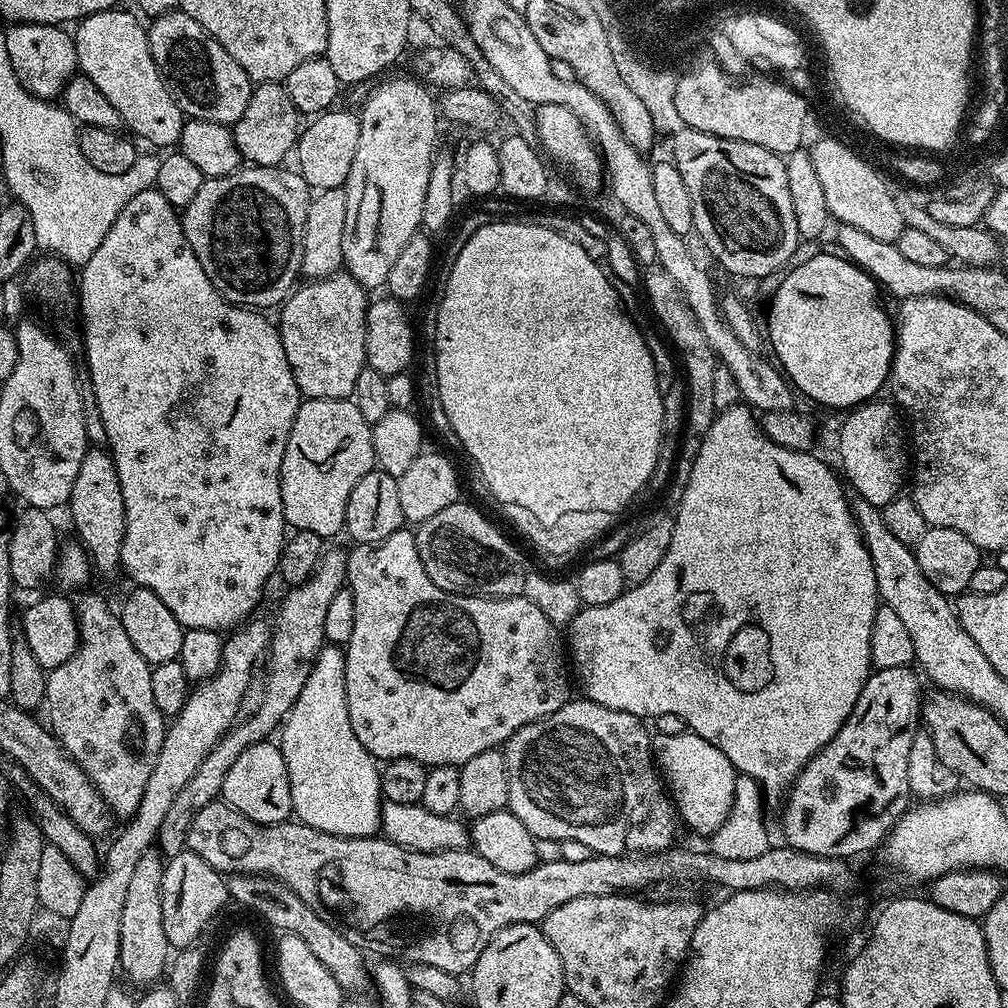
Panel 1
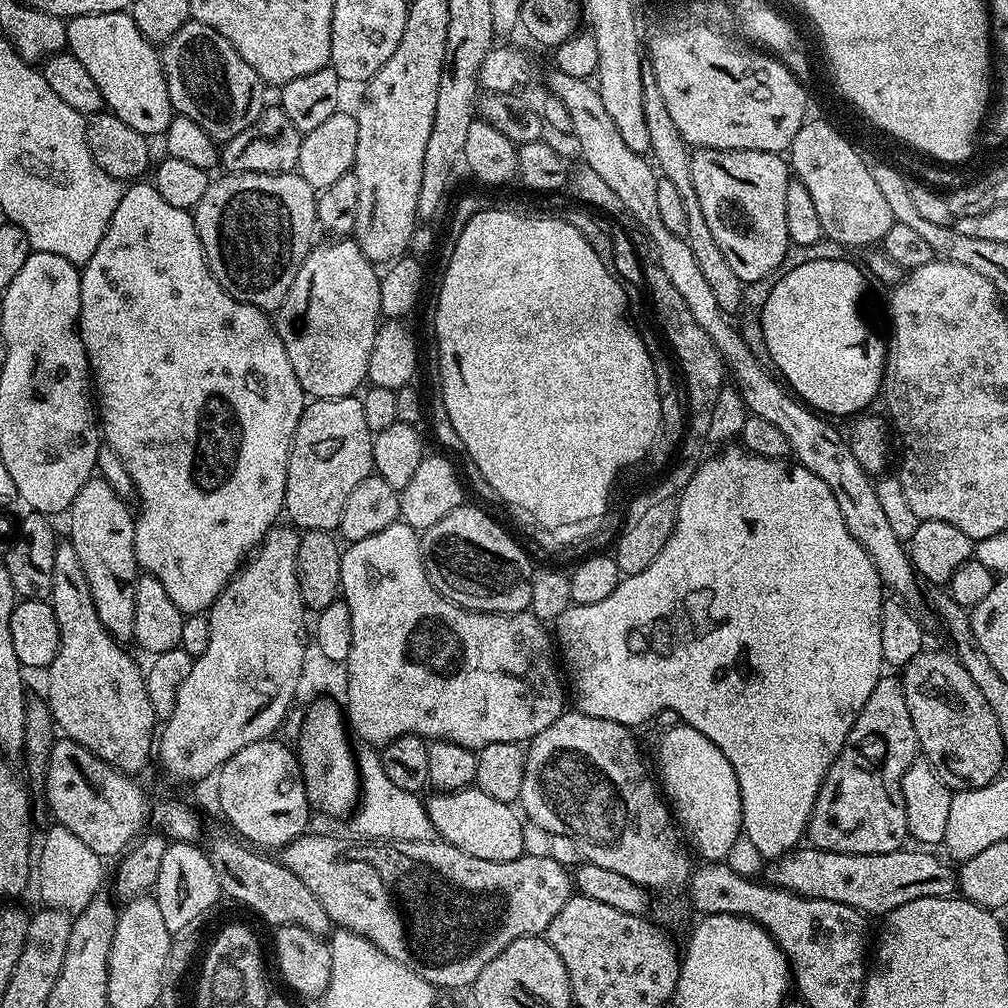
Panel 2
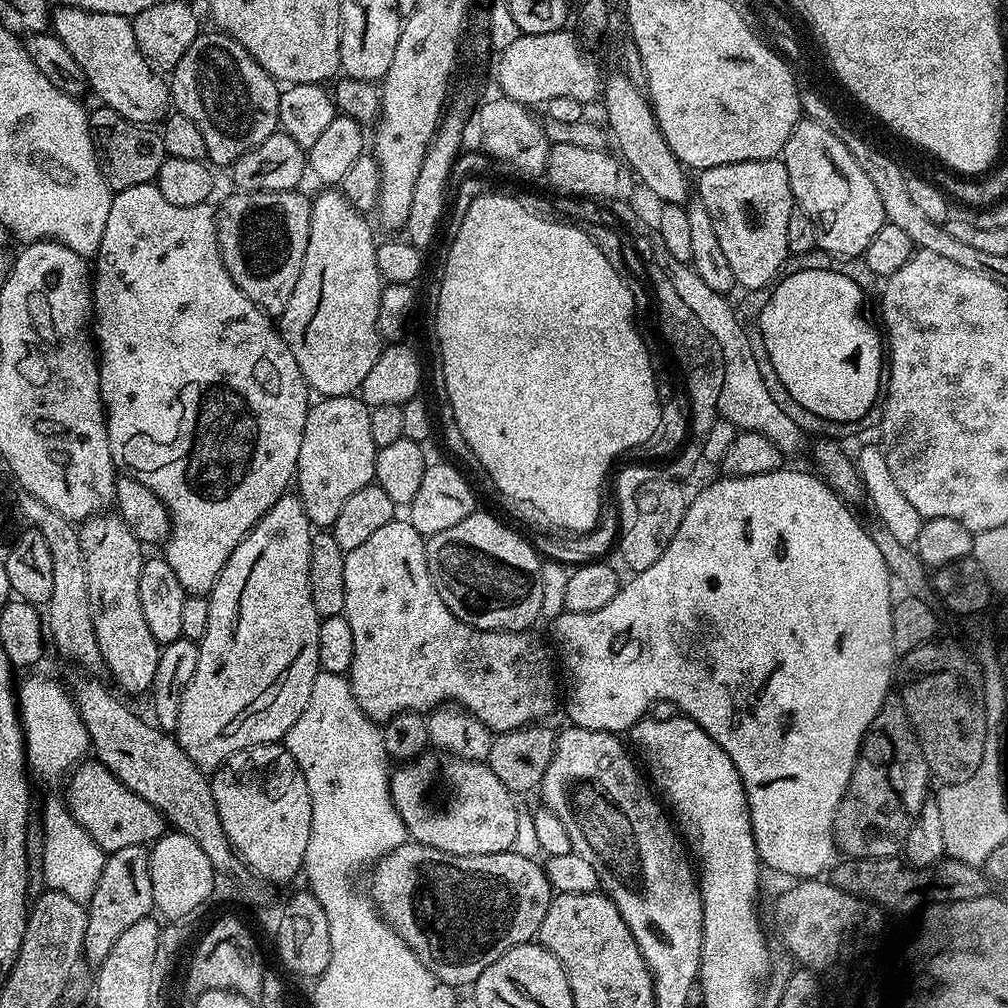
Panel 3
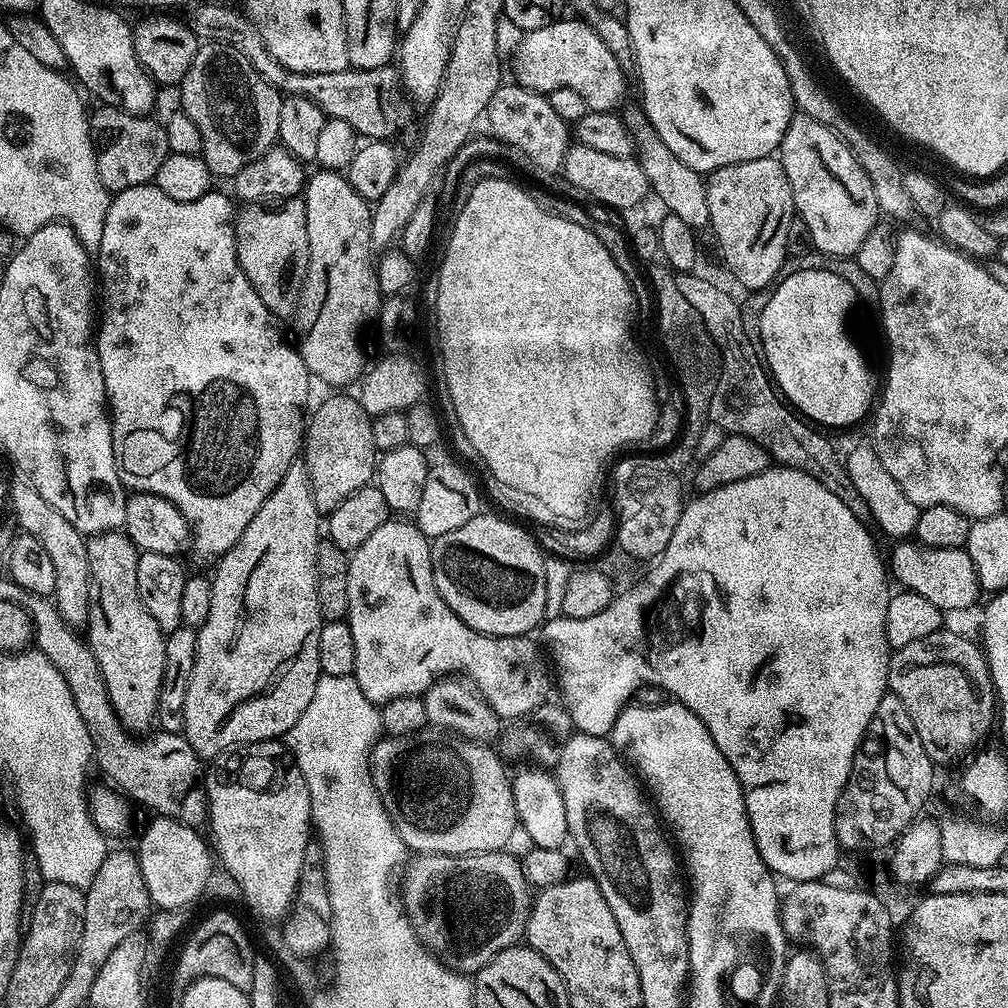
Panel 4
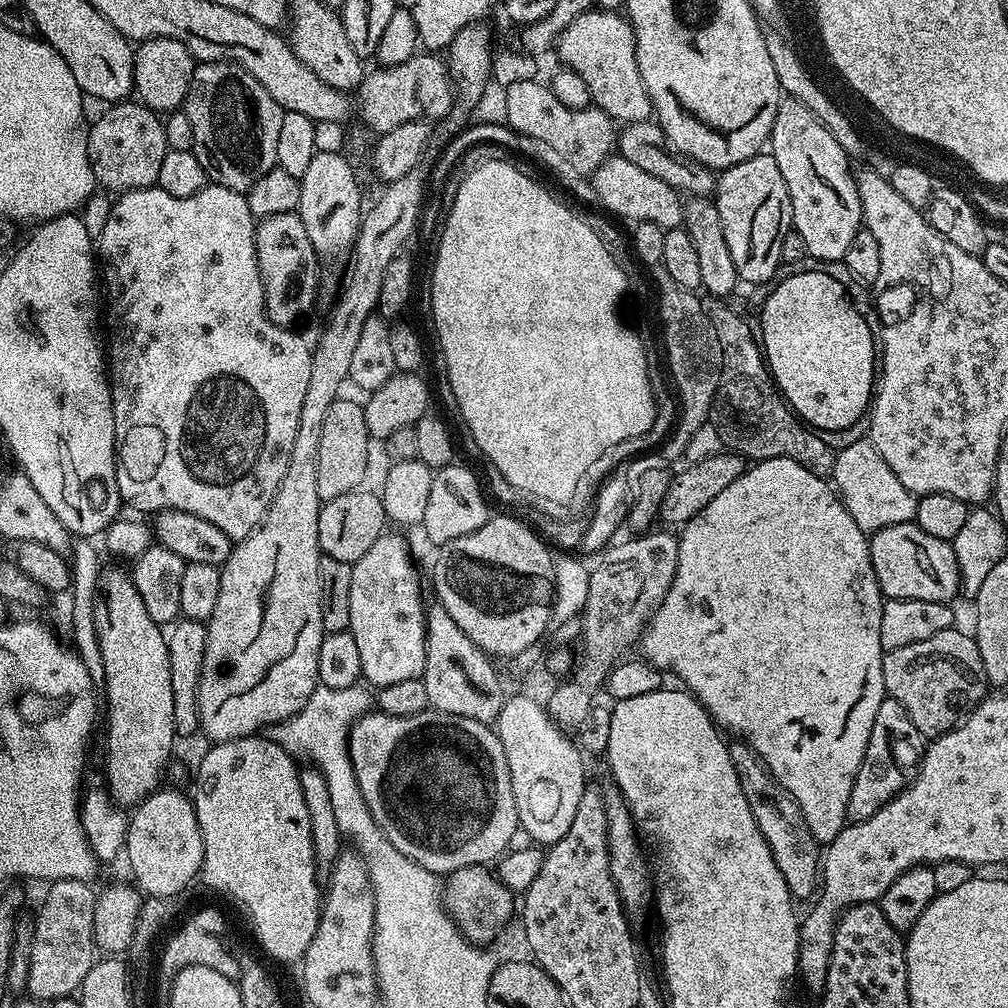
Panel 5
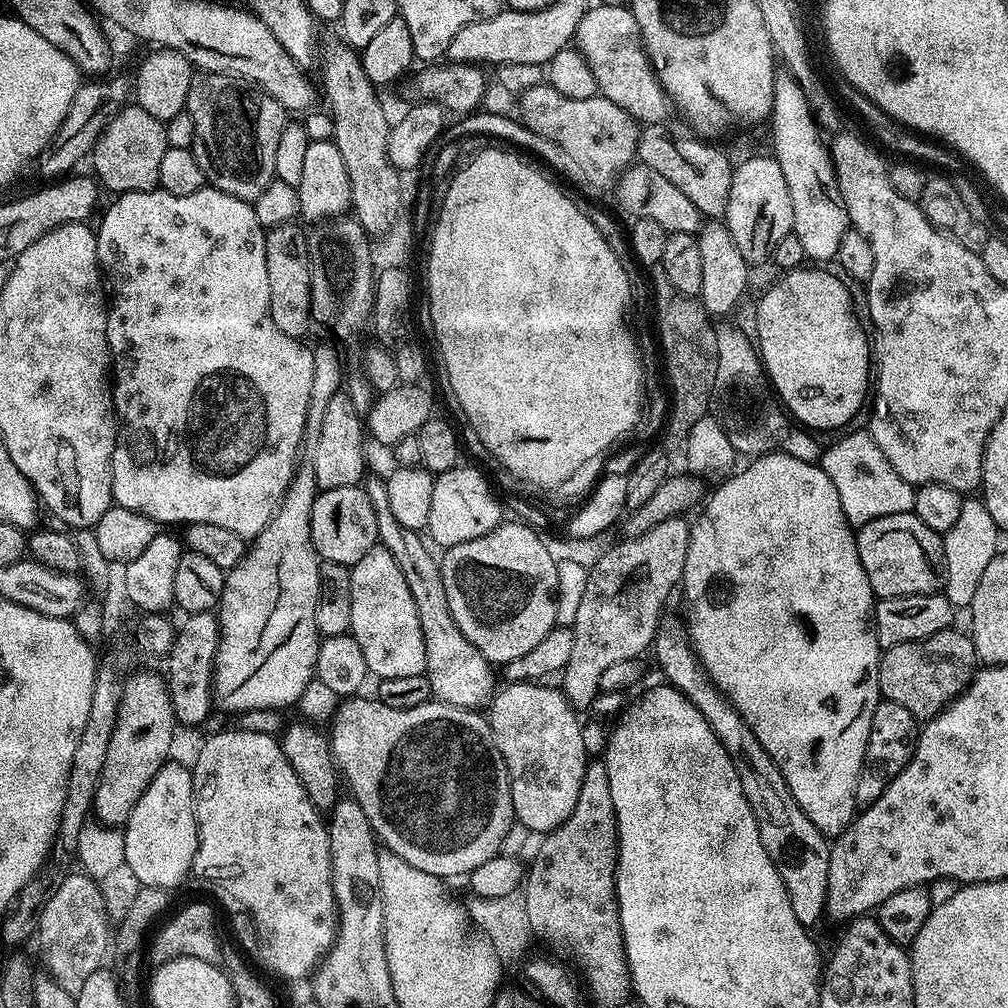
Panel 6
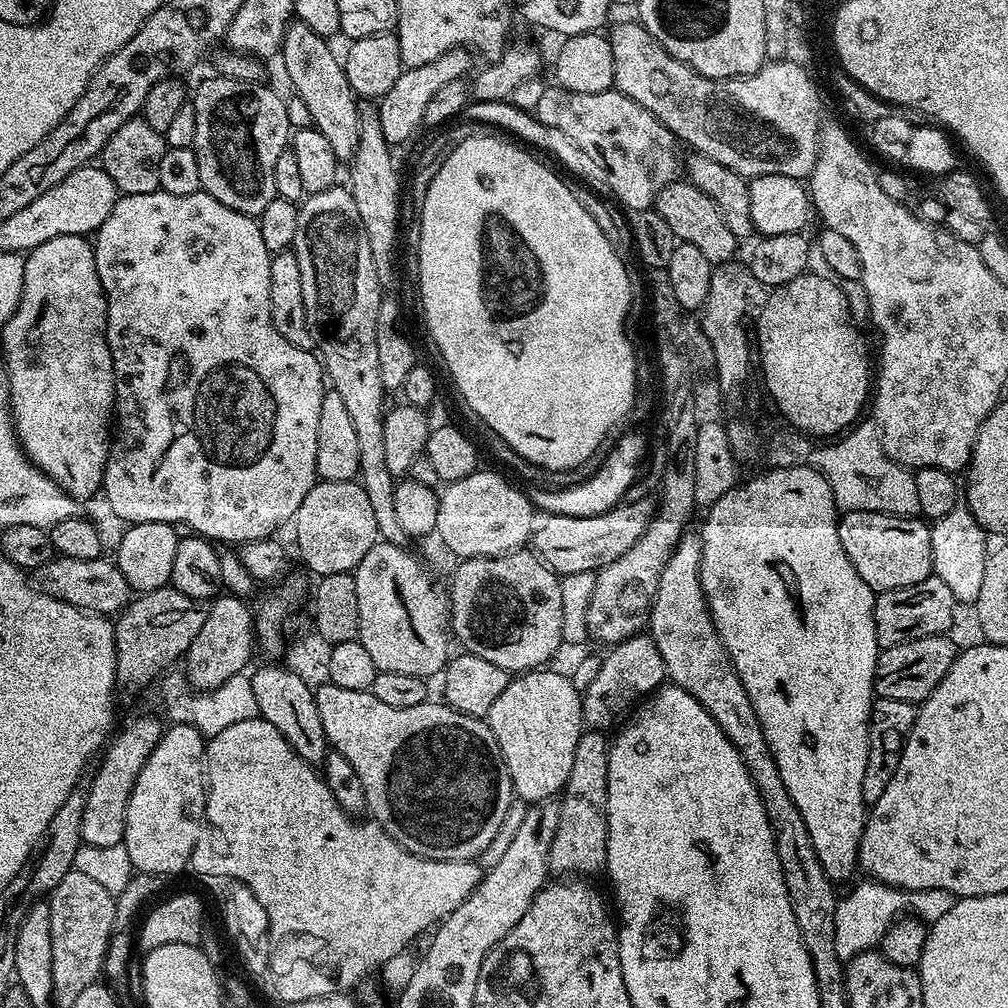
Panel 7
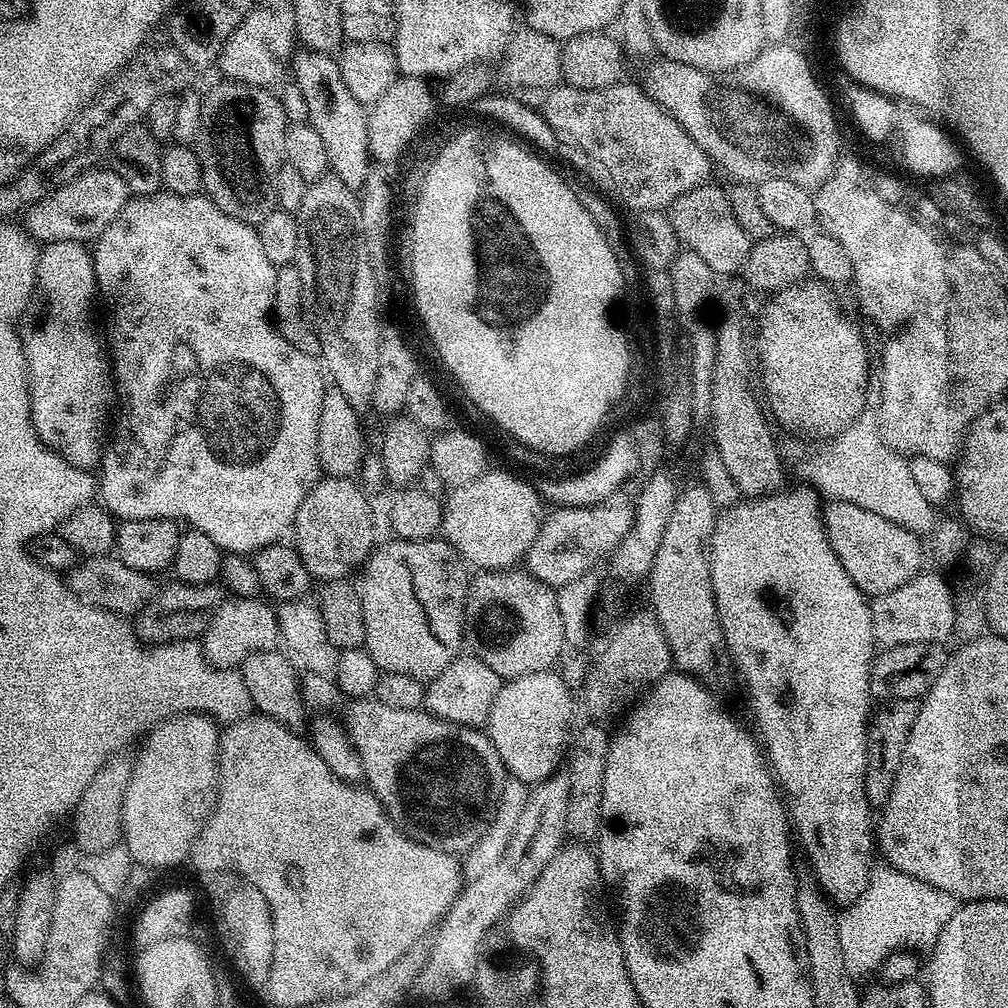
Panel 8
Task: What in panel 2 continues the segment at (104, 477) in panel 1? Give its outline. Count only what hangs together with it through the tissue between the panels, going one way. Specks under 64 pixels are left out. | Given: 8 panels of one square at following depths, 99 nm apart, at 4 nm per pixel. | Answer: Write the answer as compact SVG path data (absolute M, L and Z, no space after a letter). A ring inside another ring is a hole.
M101 478L87 480L78 490L71 508L66 513L68 519L67 539L74 546L78 558L82 561L82 571L86 574L86 582L90 582L90 598L94 598L94 610L98 610L98 618L102 626L114 639L121 642L132 640L134 634L134 590L138 565L134 554L134 530L136 521L133 509L127 508L126 500L114 492L113 487Z

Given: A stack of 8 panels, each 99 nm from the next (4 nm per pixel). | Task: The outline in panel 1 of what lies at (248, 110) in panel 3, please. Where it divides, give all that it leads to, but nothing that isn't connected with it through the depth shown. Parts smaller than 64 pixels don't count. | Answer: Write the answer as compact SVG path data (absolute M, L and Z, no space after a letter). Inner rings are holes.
M173 10L157 16L146 31L150 54L185 117L235 126L242 114L246 114L254 87L246 70L242 70L223 46L185 12Z

